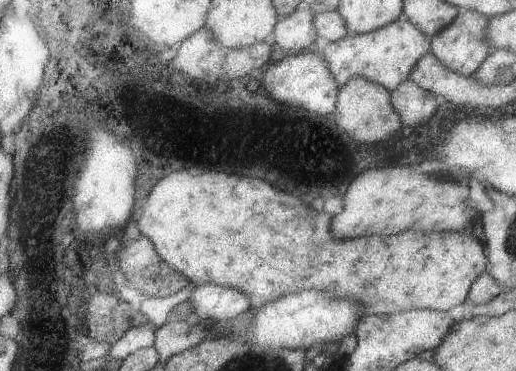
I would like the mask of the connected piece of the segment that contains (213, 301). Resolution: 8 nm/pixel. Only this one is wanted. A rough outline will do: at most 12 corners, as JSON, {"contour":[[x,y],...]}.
{"contour":[[197,286],[190,301],[201,321],[236,320],[254,310],[246,292]]}

